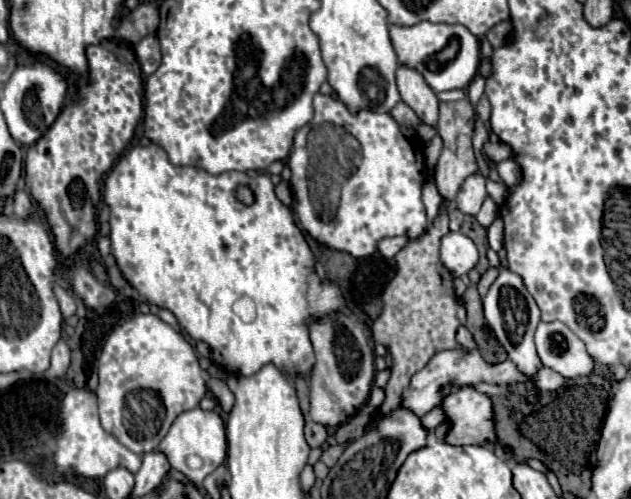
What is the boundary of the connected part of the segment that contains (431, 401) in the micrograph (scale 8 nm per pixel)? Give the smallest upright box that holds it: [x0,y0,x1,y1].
[401,349,529,417]

